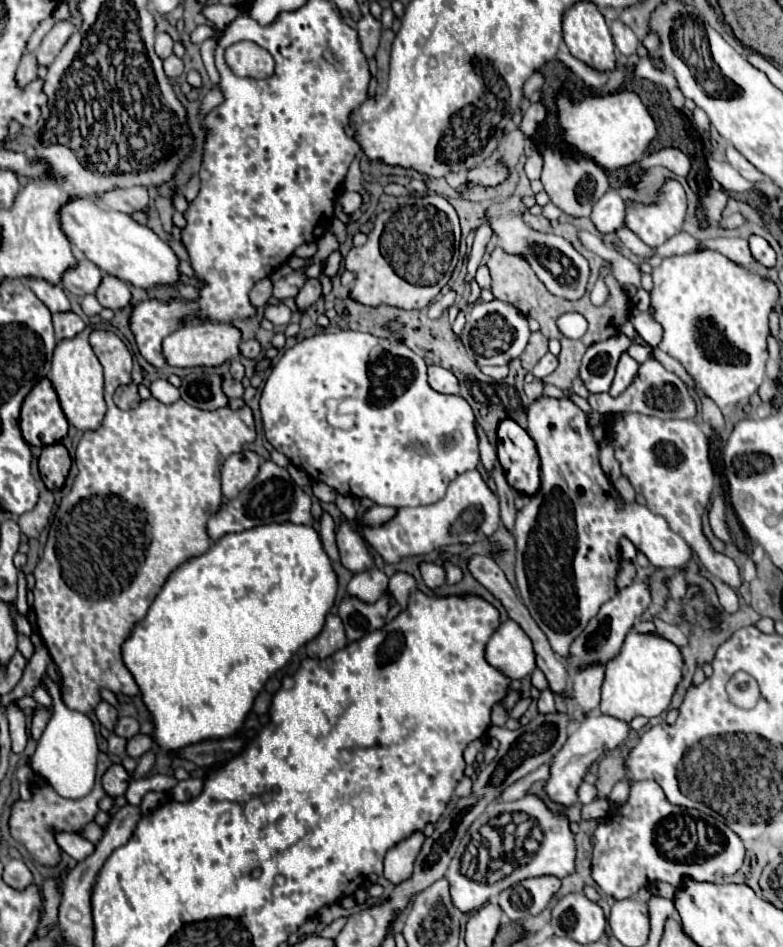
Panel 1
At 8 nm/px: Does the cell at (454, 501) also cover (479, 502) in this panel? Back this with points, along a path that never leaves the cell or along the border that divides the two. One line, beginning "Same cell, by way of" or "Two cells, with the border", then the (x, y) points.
Same cell, by way of (472, 497)

